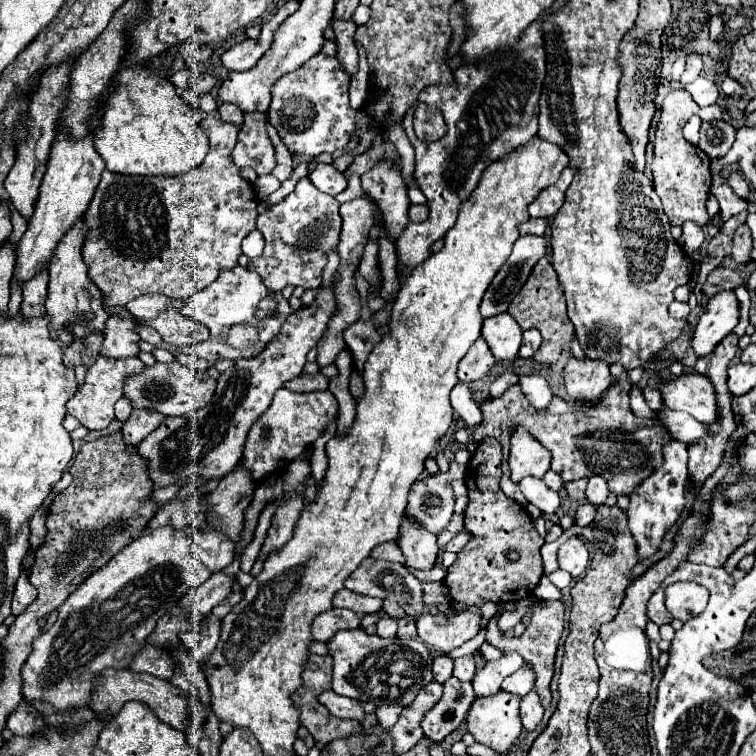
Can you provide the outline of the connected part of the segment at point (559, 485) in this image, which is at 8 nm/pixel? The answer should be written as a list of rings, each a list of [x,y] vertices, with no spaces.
[[[551,469],[545,473],[545,476],[543,476],[542,480],[549,488],[555,490],[556,492],[559,492],[563,488],[564,482],[562,478]]]

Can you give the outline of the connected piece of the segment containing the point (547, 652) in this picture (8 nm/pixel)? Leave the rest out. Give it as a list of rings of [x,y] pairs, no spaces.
[[[541,600],[537,606],[533,606],[525,616],[523,616],[523,624],[525,624],[525,632],[523,636],[505,636],[499,632],[497,628],[497,620],[493,620],[487,626],[487,634],[485,634],[485,642],[489,642],[491,646],[497,646],[501,650],[515,650],[523,656],[523,660],[533,668],[535,672],[535,690],[539,694],[539,700],[543,704],[543,708],[547,708],[551,704],[551,690],[549,684],[554,674],[554,663],[557,653],[557,646],[563,634],[563,604],[559,600]]]

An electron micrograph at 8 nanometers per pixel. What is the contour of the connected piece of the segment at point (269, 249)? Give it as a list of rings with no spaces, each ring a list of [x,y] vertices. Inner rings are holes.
[[[303,178],[281,204],[257,216],[257,230],[265,238],[265,250],[261,258],[251,260],[247,268],[257,272],[271,292],[281,292],[287,284],[315,290],[321,286],[327,252],[339,244],[339,202],[333,196],[325,196],[323,192],[319,192],[309,178]]]

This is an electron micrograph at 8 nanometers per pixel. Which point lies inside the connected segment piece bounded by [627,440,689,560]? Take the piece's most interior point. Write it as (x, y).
(655, 506)

